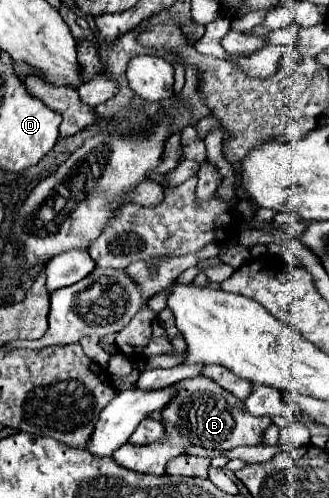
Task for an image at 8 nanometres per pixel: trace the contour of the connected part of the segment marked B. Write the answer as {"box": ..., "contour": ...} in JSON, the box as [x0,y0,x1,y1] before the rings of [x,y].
{"box":[160,377,272,449],"contour":[[[192,377],[174,385],[174,397],[160,411],[162,421],[174,425],[182,437],[186,437],[192,445],[200,445],[206,449],[234,449],[240,445],[260,445],[264,431],[272,423],[268,417],[252,417],[244,411],[244,403],[222,389],[208,377]]]}

